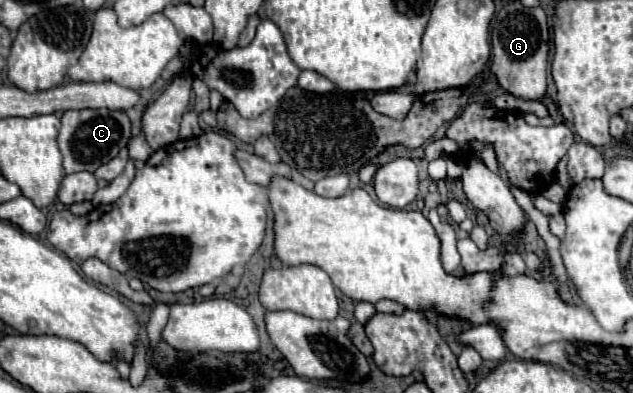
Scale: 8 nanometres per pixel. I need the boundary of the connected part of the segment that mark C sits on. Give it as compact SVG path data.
M83 109L83 111L65 111L61 117L61 129L57 135L59 151L63 155L65 175L89 171L95 173L99 165L105 165L129 143L131 139L131 123L123 111L111 113L107 109Z

